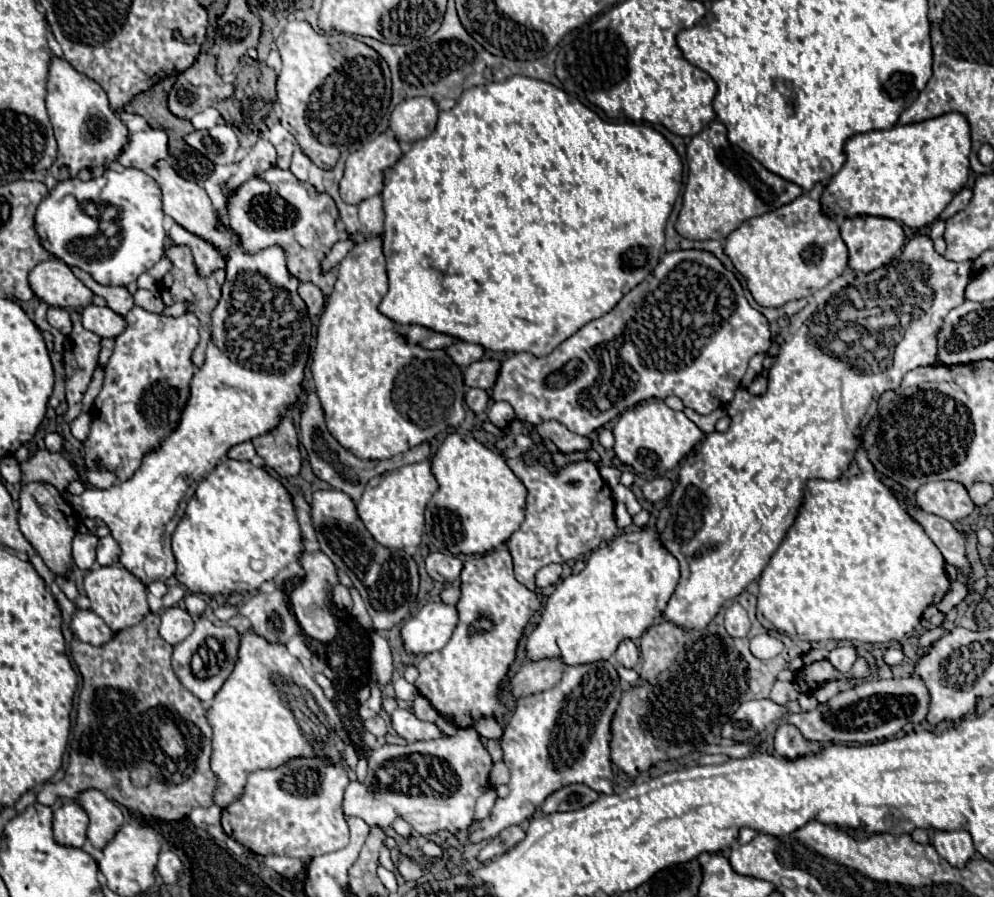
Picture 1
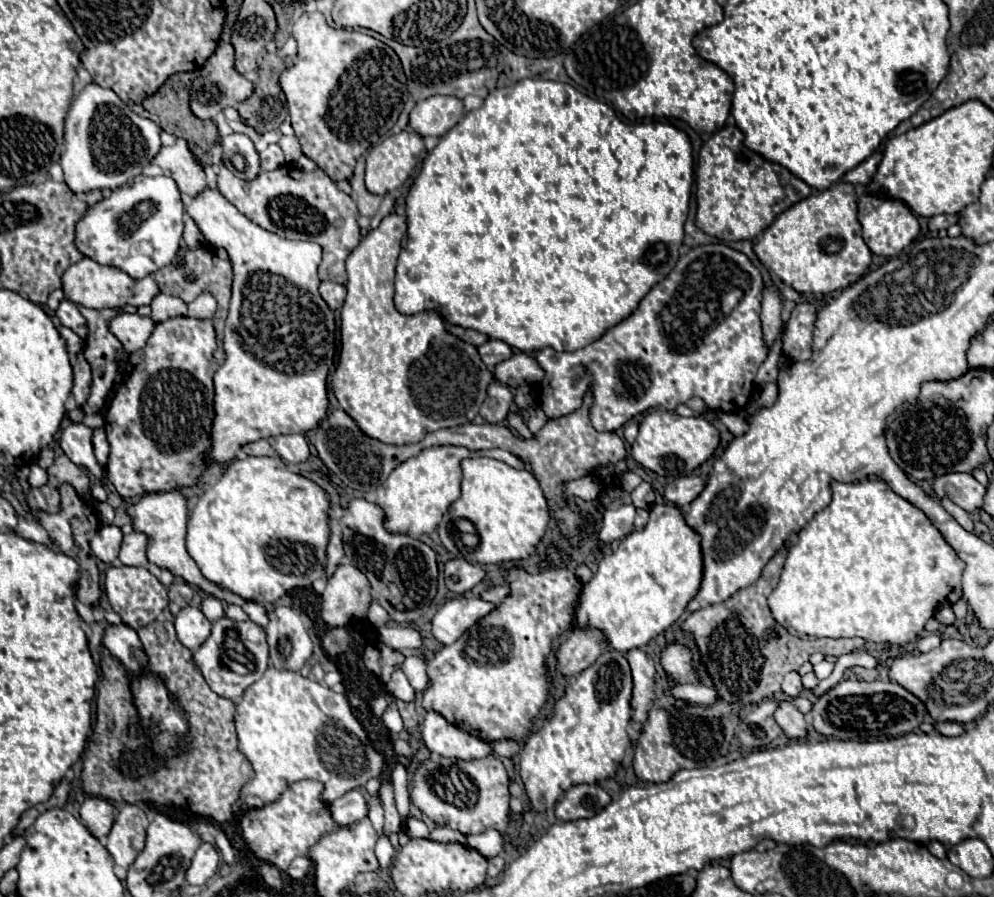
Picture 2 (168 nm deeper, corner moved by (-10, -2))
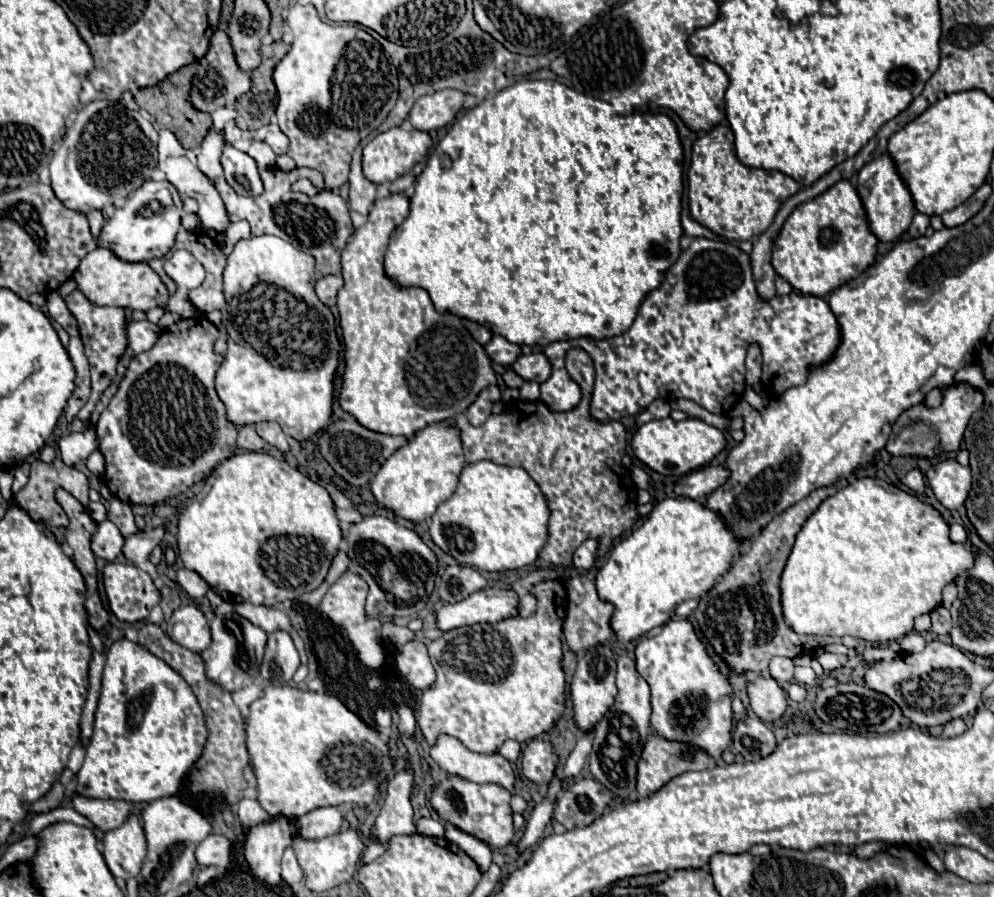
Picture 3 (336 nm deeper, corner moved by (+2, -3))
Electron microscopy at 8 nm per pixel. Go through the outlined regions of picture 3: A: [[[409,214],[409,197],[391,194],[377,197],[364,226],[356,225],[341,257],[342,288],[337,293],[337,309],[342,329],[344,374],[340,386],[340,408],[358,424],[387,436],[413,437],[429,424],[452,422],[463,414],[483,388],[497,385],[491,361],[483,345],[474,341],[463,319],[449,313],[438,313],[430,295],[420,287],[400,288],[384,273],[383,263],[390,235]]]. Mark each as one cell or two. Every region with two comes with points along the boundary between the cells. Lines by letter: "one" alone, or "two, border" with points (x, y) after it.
A: one

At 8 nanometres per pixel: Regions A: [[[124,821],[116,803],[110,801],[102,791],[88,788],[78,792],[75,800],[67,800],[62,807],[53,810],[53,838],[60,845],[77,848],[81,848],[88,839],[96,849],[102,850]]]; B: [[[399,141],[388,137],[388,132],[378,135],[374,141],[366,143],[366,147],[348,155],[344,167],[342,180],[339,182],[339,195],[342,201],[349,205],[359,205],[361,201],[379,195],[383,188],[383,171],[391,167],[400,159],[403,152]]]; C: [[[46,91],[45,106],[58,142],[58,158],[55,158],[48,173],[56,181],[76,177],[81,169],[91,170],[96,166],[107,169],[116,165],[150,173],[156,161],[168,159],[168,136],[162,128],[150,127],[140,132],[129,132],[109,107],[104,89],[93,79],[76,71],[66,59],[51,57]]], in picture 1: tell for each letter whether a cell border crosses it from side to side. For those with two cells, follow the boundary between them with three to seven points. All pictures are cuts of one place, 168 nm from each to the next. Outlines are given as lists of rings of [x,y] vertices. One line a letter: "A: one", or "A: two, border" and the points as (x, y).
A: two, border (75, 799), (87, 815), (87, 838)
B: one
C: two, border (129, 132), (120, 151), (114, 157), (114, 164)

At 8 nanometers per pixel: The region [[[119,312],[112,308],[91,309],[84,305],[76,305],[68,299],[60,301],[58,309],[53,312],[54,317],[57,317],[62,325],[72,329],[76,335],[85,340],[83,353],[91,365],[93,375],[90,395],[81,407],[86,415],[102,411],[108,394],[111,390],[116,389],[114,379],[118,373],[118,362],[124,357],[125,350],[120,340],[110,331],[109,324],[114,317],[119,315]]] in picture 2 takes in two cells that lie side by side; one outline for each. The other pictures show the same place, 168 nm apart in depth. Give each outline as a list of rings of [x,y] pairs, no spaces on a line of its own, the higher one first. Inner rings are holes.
[[[63,299],[53,315],[58,318],[62,325],[72,329],[76,335],[86,340],[86,336],[88,336],[87,321],[76,304],[68,299]]]
[[[77,305],[77,307],[87,321],[88,336],[86,336],[83,353],[91,365],[93,375],[90,395],[81,408],[86,415],[93,415],[102,411],[108,394],[111,390],[116,389],[114,379],[118,373],[118,362],[124,357],[125,350],[120,340],[110,331],[109,324],[114,317],[119,315],[120,311],[112,308],[91,309],[84,305]]]

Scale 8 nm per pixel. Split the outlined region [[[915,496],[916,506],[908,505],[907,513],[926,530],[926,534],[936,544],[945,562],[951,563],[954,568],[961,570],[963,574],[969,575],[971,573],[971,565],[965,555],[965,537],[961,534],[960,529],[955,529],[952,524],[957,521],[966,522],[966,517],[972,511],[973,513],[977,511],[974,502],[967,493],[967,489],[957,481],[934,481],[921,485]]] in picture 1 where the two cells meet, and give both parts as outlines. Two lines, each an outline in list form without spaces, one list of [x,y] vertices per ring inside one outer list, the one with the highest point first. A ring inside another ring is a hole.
[[[934,481],[921,485],[915,494],[916,503],[925,513],[937,515],[952,523],[966,522],[970,513],[976,513],[967,489],[957,481]]]
[[[908,505],[906,510],[926,530],[926,534],[936,544],[945,562],[951,563],[954,568],[969,575],[971,565],[965,555],[965,537],[961,534],[960,529],[955,529],[952,522],[947,519],[925,513],[918,506]]]

